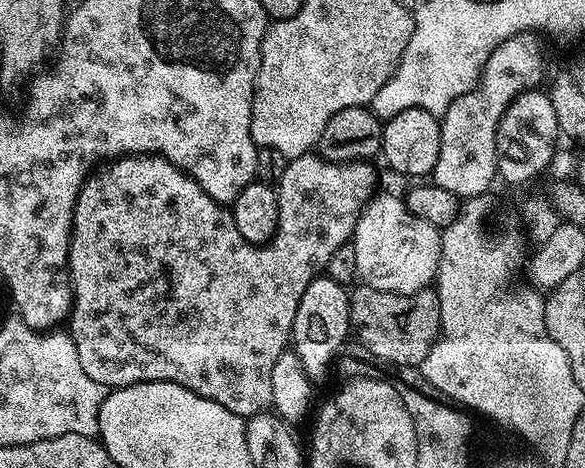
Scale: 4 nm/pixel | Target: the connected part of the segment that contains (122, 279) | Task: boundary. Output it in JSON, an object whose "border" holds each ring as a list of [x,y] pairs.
{"border":[[[128,154],[120,156],[92,171],[81,186],[75,203],[75,213],[71,219],[71,241],[67,251],[67,274],[71,282],[71,311],[69,313],[69,335],[81,358],[81,367],[93,382],[103,385],[104,389],[114,390],[143,380],[164,380],[177,382],[213,402],[221,402],[225,410],[244,418],[258,416],[271,408],[273,394],[273,366],[281,353],[288,351],[291,327],[297,318],[297,306],[301,294],[326,269],[329,258],[336,250],[341,250],[355,235],[355,227],[361,218],[363,208],[376,195],[374,163],[354,160],[351,163],[335,163],[324,160],[318,154],[296,156],[290,161],[285,174],[279,179],[279,225],[275,235],[266,244],[250,244],[241,238],[241,230],[233,222],[230,211],[218,204],[191,176],[186,176],[173,162],[164,156],[154,154]]]}

